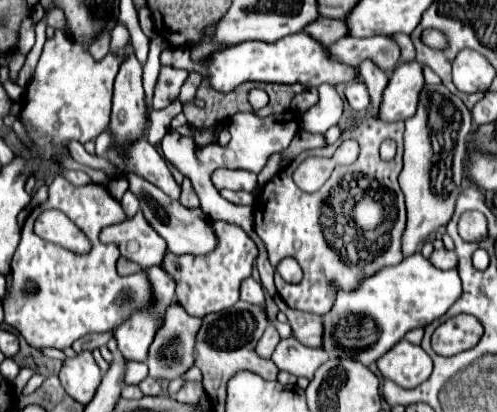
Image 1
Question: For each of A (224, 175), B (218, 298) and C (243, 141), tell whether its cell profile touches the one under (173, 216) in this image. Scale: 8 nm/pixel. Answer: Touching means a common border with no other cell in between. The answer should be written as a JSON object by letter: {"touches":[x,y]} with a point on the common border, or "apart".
{"A":"apart","B":{"touches":[203,253]},"C":{"touches":[203,213]}}

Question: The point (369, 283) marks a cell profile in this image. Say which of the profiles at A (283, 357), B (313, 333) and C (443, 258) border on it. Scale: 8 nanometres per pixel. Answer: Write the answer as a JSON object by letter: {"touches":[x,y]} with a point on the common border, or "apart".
{"A":{"touches":[325,351]},"B":{"touches":[322,331]},"C":{"touches":[438,267]}}

